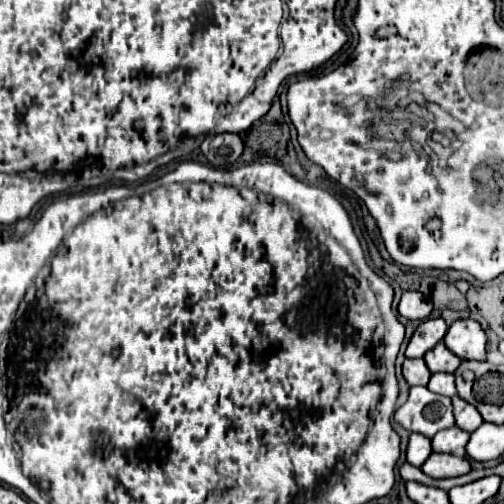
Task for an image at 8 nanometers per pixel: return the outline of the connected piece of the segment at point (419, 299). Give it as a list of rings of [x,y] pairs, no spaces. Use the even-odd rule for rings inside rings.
[[[406,291],[398,303],[398,311],[406,319],[426,319],[432,313],[432,301],[420,291]]]

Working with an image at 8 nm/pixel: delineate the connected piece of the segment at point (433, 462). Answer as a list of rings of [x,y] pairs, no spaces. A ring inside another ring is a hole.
[[[432,453],[420,469],[426,475],[436,477],[436,479],[440,479],[440,477],[460,477],[460,475],[466,475],[470,471],[470,463],[464,457]]]

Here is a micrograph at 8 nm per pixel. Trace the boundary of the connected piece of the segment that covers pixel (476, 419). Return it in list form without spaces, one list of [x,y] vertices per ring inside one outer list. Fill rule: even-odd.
[[[458,395],[452,397],[452,407],[454,407],[454,419],[458,429],[472,433],[482,423],[482,417],[478,415],[478,411]]]

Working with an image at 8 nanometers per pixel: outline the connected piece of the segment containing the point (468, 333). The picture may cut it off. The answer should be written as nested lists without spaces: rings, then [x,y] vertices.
[[[460,319],[448,329],[444,337],[446,347],[460,359],[486,361],[486,333],[478,321]]]

